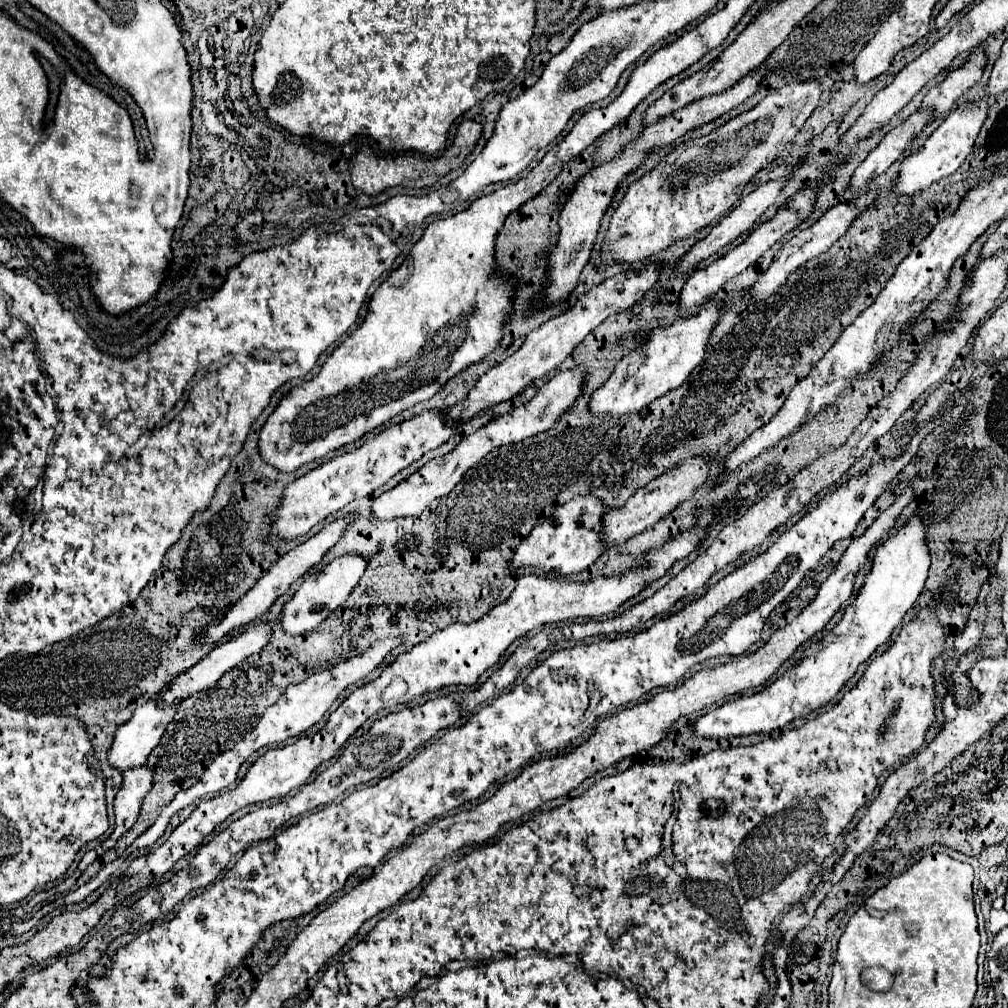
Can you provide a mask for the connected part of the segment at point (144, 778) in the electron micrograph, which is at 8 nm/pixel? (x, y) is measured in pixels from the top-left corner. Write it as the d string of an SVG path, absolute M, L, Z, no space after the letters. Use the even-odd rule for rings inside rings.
M139 767L139 769L129 769L123 773L123 785L115 797L115 829L109 835L107 841L103 841L101 845L97 845L93 851L87 851L79 863L79 873L91 863L95 861L99 855L103 855L107 849L111 849L119 837L123 837L131 825L135 823L137 815L139 815L139 807L143 797L147 795L151 785L151 771L147 767Z

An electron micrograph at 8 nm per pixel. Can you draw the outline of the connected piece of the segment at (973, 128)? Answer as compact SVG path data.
M985 101L965 103L965 105L959 105L957 109L953 109L943 119L943 123L927 137L923 147L919 147L915 153L907 155L901 161L899 175L897 175L897 181L893 185L893 193L913 195L913 193L919 193L923 189L929 189L939 179L951 175L965 161L965 157L971 153L975 137L977 137L977 133L981 129L985 117L987 117L987 103Z

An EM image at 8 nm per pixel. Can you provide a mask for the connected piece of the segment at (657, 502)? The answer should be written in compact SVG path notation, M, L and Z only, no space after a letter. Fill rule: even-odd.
M703 457L687 459L687 461L679 463L677 467L673 467L671 471L663 473L659 479L651 481L647 487L639 489L633 497L629 497L629 501L623 507L611 509L609 517L605 517L605 549L611 549L611 547L615 547L619 543L625 543L633 535L639 535L645 529L653 527L675 505L679 505L681 501L685 501L689 495L693 495L693 491L701 483L705 483L707 471L709 471L709 461L707 459L703 459Z

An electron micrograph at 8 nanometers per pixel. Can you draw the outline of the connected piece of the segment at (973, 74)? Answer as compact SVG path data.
M977 49L975 53L971 53L971 57L967 59L967 63L955 71L951 71L943 83L939 83L937 87L933 87L923 103L921 109L933 109L933 117L941 117L943 113L951 111L951 105L971 87L981 79L983 73L983 65L985 65L985 55Z

